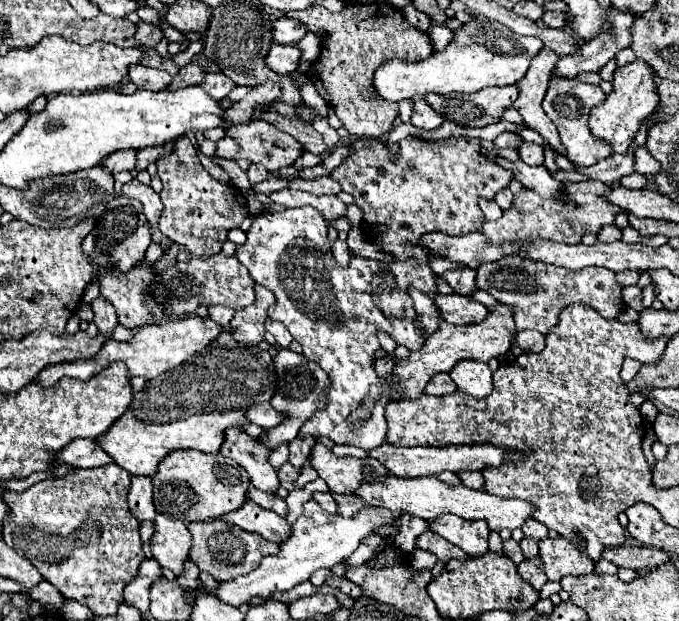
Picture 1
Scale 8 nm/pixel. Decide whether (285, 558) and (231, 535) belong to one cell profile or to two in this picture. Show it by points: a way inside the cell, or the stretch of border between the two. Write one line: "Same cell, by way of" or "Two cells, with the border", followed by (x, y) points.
Two cells, with the border (220, 581), (234, 580), (238, 577), (249, 575), (254, 569), (257, 569), (259, 562), (265, 556), (279, 551), (279, 544)

